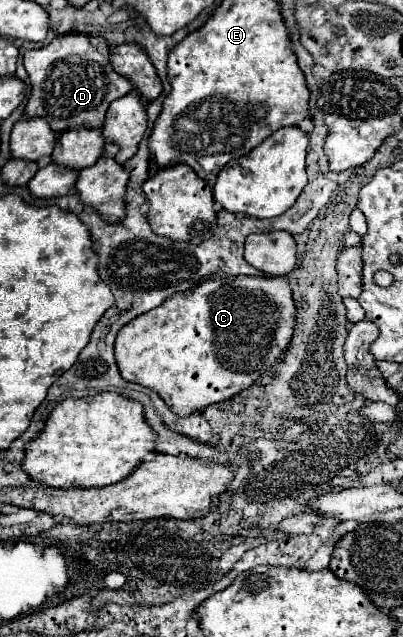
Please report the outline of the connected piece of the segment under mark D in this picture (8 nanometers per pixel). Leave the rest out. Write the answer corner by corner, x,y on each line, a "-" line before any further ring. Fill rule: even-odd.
84,34
54,38
48,46
24,52
24,68
32,90
24,108
28,118
44,118
56,134
72,128
102,128
112,100
132,92
132,84
114,72
104,40

